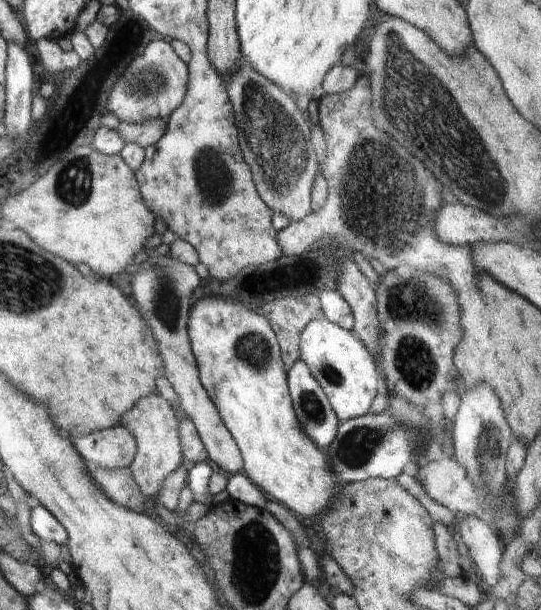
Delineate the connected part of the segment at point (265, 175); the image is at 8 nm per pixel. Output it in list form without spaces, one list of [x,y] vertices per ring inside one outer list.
[[[243,58],[240,66],[225,81],[225,86],[234,110],[241,152],[251,168],[257,192],[275,214],[285,214],[290,221],[303,220],[312,212],[312,188],[321,168],[311,142],[312,130],[306,112],[280,86],[259,74],[247,58]]]

